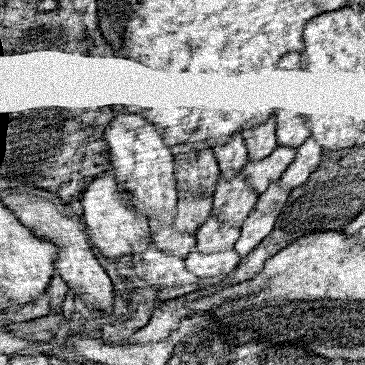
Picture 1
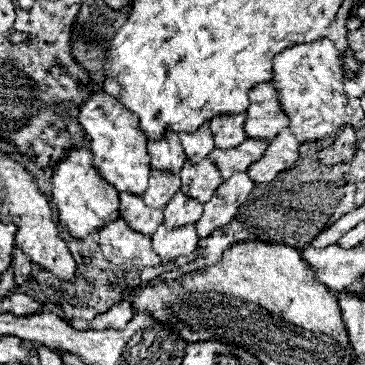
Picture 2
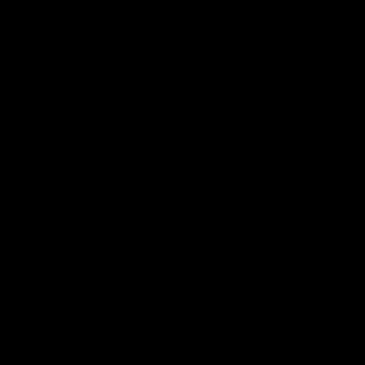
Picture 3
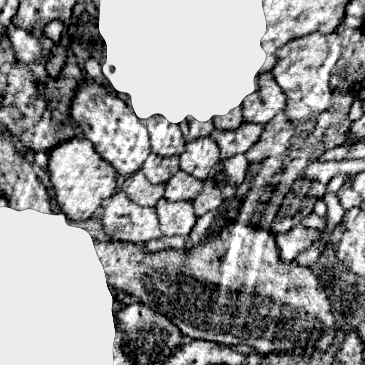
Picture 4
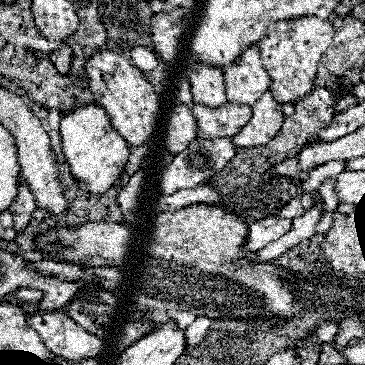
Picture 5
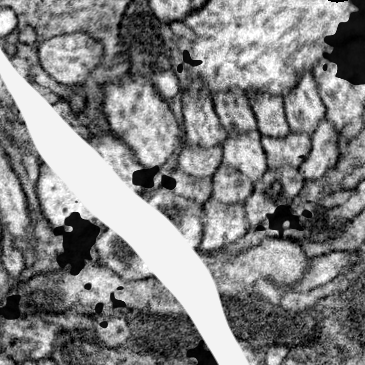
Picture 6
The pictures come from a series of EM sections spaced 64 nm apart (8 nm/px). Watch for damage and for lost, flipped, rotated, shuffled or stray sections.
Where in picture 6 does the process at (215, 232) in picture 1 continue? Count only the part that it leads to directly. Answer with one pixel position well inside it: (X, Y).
(229, 186)

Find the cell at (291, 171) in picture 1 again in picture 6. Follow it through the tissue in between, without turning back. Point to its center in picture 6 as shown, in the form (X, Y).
(326, 142)

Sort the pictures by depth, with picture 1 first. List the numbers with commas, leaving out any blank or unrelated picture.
1, 2, 4, 5, 6

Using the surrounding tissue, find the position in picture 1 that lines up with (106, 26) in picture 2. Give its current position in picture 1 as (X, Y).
(126, 6)

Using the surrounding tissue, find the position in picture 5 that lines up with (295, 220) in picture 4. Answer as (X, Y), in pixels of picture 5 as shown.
(279, 213)

